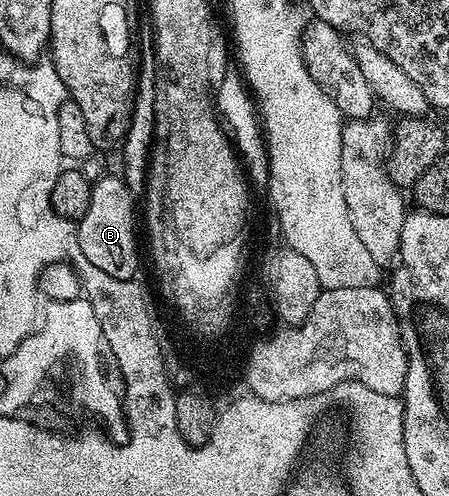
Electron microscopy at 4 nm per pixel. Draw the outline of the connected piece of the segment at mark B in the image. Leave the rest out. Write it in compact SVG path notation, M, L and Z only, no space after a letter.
M106 175L92 182L90 191L90 207L86 207L86 215L78 223L76 234L82 247L82 255L98 267L98 271L106 271L106 275L117 277L120 281L131 281L137 276L136 268L140 265L140 253L136 250L136 213L138 217L138 201L130 195L124 178L120 175Z

